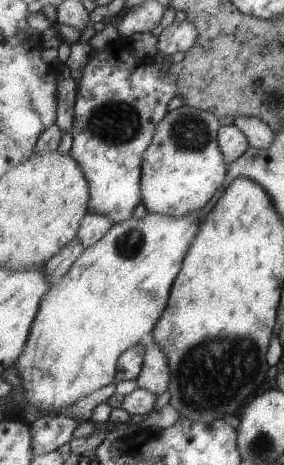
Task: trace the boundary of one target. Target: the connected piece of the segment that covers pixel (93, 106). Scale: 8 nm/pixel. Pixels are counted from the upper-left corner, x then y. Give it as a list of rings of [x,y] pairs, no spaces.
[[[107,47],[103,51],[97,51],[97,55],[90,59],[82,70],[82,77],[78,82],[78,98],[76,101],[76,118],[74,126],[71,129],[73,135],[73,142],[71,147],[72,156],[75,158],[75,161],[78,161],[78,164],[82,167],[83,173],[86,175],[90,183],[90,213],[101,214],[107,217],[110,217],[115,224],[119,222],[128,220],[133,215],[135,207],[143,202],[142,194],[142,165],[145,160],[145,153],[147,148],[150,147],[153,136],[155,135],[156,129],[160,124],[160,121],[169,113],[169,103],[171,99],[178,95],[178,78],[171,74],[170,71],[167,71],[164,67],[160,68],[155,67],[152,60],[141,59],[136,55],[131,55],[129,51],[123,51],[125,53],[125,59],[121,59],[121,53],[117,49],[111,49]]]

